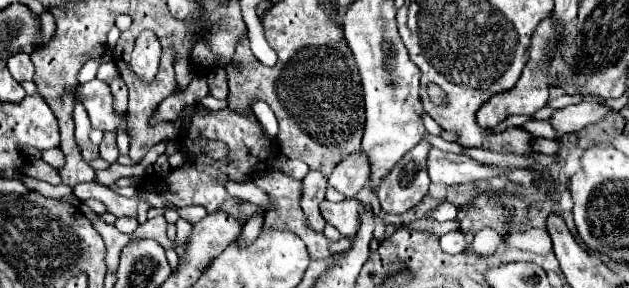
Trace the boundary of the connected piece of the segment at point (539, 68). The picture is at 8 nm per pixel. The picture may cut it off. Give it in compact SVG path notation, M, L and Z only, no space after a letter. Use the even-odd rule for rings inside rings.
M549 16L549 20L543 20L543 24L535 30L535 36L533 36L531 48L529 48L531 58L529 58L529 62L527 62L527 66L525 66L525 70L523 70L523 76L519 78L517 86L515 86L513 90L507 90L505 94L503 94L503 92L501 92L501 94L495 94L489 102L485 102L485 104L477 110L475 120L477 120L477 124L479 124L481 128L495 128L499 122L503 122L503 120L505 120L507 116L511 116L511 114L527 114L527 116L531 116L531 114L535 114L539 108L543 108L543 106L547 104L547 100L549 100L549 90L551 90L553 80L551 80L549 74L547 74L547 72L549 72L547 60L543 60L543 40L547 40L547 36L551 36L549 32L551 32L551 16Z

